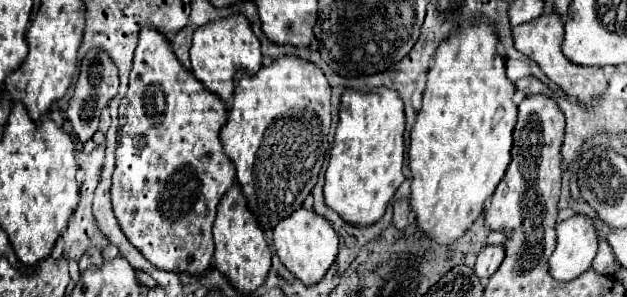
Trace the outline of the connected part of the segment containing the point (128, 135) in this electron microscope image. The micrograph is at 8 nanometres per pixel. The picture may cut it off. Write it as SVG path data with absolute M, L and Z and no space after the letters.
M142 29L130 85L118 111L112 209L128 241L158 269L200 277L212 265L212 223L216 219L216 207L236 183L236 169L232 169L220 145L220 129L226 125L226 117L226 105L214 93L206 93L202 83L176 61L168 39L160 37L154 29Z

